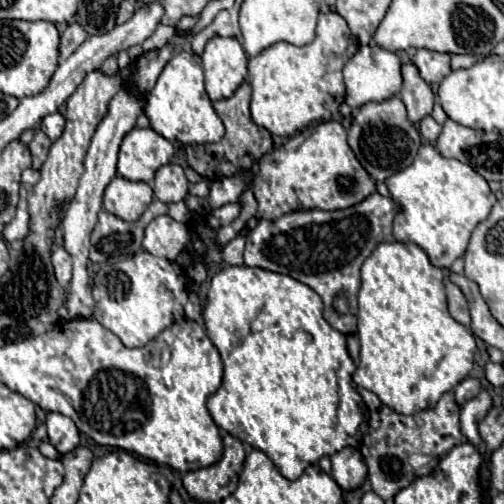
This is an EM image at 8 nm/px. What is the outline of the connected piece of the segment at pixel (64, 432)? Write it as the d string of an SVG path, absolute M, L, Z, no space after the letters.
M48 412L46 414L46 430L48 430L48 438L50 438L52 446L60 454L66 454L66 452L74 450L78 446L78 442L80 442L76 424L64 414Z

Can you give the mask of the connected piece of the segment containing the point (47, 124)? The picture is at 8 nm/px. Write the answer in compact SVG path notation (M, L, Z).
M54 112L54 114L48 114L44 120L42 120L42 130L44 134L50 138L50 140L56 140L62 130L64 130L64 116L60 112Z

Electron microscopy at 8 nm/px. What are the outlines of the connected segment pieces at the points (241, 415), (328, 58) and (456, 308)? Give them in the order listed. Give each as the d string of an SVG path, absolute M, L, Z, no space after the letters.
M224 266L224 270L220 270L210 281L210 288L207 293L206 303L203 307L203 319L206 322L206 332L208 338L214 342L214 346L218 348L222 362L224 362L224 380L222 386L208 398L208 410L214 418L214 422L226 430L228 434L240 438L242 442L250 444L256 450L262 450L272 464L280 470L280 474L288 480L296 480L306 466L316 464L322 456L332 456L338 450L342 450L344 446L356 446L356 436L362 428L364 422L364 414L360 408L360 394L352 388L352 374L356 370L352 358L348 356L346 350L346 336L334 330L324 318L322 318L322 298L306 284L286 276L286 274L276 274L270 270L260 270L260 268L250 268L250 266Z
M320 14L316 38L306 46L276 42L248 60L248 82L252 86L250 114L254 124L276 136L292 136L316 120L330 120L344 102L342 66L358 50L356 38L340 14Z
M446 280L446 294L448 294L448 308L450 308L452 318L460 322L462 326L470 328L470 310L468 310L468 302L462 290L456 284L452 284L450 280Z

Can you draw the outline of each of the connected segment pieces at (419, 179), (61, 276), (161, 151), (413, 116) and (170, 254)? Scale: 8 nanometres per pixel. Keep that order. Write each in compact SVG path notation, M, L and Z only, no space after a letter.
M432 144L420 146L416 160L390 176L386 186L392 200L400 206L392 224L394 238L398 242L418 244L438 268L450 268L466 252L472 230L488 218L496 202L488 182L476 170L460 160L444 158Z
M62 246L54 248L54 252L52 252L52 266L54 266L56 280L60 282L60 286L68 288L68 284L72 280L72 256Z
M132 128L118 154L118 174L126 180L152 182L160 166L168 164L174 156L172 144L156 134L152 128Z
M404 64L402 66L402 76L404 76L404 86L400 92L400 98L408 110L408 120L412 124L418 124L424 116L432 114L434 106L434 92L432 88L420 78L420 72L416 70L416 64Z
M158 216L154 218L142 238L142 246L160 258L176 260L176 256L186 248L188 244L188 228L186 224L180 224L172 220L170 216Z

